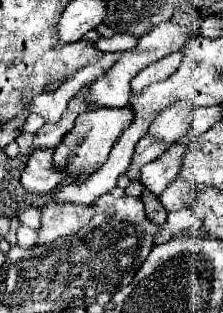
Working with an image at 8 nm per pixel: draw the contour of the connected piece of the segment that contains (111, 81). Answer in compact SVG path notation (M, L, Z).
M165 21L165 23L157 25L151 33L147 33L147 35L143 35L143 37L139 39L139 45L137 45L135 49L123 51L123 57L107 71L107 75L101 77L101 79L97 79L97 81L87 89L87 101L89 101L89 103L95 103L95 107L107 107L107 105L111 105L111 107L123 107L123 105L127 105L127 103L129 103L129 97L131 97L129 81L131 81L141 69L145 69L149 63L159 61L159 59L163 59L163 57L167 57L167 55L171 55L171 53L175 53L175 51L181 51L187 39L189 39L189 35L187 35L187 33L181 33L181 29L177 29L177 25L173 25L173 23L167 23L167 21Z

